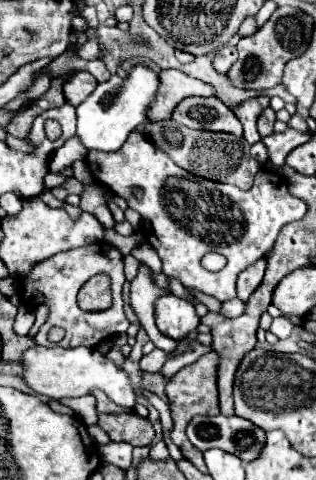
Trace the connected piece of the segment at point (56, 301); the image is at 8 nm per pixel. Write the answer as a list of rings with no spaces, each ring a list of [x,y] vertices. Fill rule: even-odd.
[[[96,242],[96,244],[88,244],[88,246],[80,246],[80,248],[72,248],[72,250],[54,254],[52,258],[36,262],[34,268],[26,276],[20,276],[16,282],[18,282],[16,284],[18,294],[28,308],[36,308],[40,304],[46,304],[50,308],[46,322],[40,326],[40,330],[36,334],[36,342],[42,346],[52,346],[46,338],[46,334],[52,326],[62,326],[66,330],[64,340],[58,344],[62,348],[74,348],[74,346],[96,348],[98,344],[108,342],[112,336],[124,334],[130,326],[130,322],[124,314],[124,308],[122,308],[122,284],[124,284],[122,254],[108,242]],[[100,272],[106,272],[112,280],[114,302],[102,314],[82,312],[76,304],[76,294],[88,278],[92,278],[94,274],[100,274]]]

